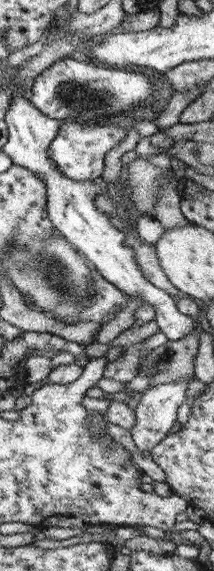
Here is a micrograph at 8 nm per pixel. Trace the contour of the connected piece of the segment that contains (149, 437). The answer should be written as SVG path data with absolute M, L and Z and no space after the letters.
M191 380L153 385L137 400L135 424L130 430L139 450L153 449L169 434L177 421L177 410L186 402L187 386Z

